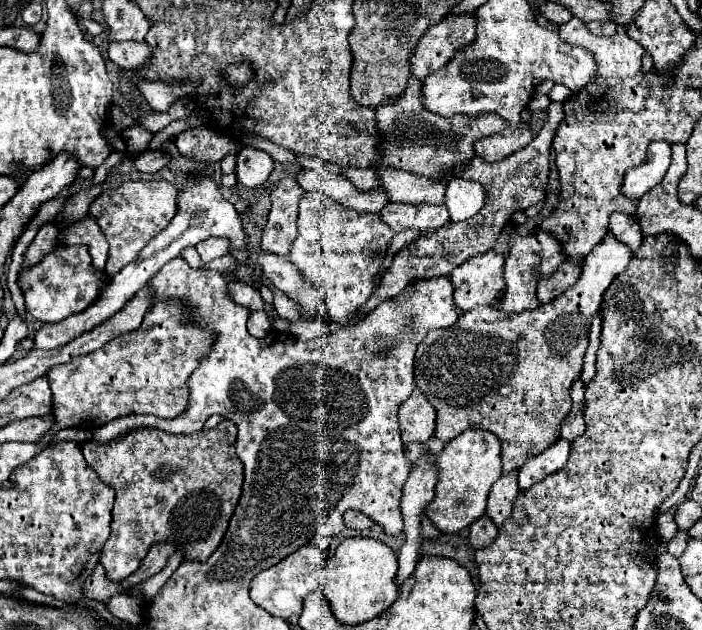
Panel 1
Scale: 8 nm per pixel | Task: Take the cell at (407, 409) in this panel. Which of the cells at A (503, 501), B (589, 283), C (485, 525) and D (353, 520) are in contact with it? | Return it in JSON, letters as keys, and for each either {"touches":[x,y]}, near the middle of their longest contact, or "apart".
{"A":"apart","B":{"touches":[431,406]},"C":"apart","D":"apart"}

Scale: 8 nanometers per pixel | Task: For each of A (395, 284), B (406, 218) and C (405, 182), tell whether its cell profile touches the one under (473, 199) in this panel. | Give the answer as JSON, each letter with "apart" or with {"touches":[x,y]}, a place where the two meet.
{"A":{"touches":[482,206]},"B":{"touches":[448,211]},"C":{"touches":[445,193]}}

